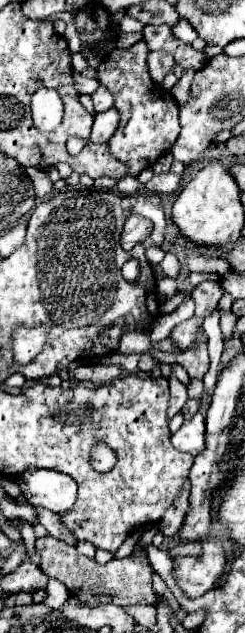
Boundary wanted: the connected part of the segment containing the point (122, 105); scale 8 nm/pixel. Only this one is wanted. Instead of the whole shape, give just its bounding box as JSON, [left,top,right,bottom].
[97,41,181,177]

